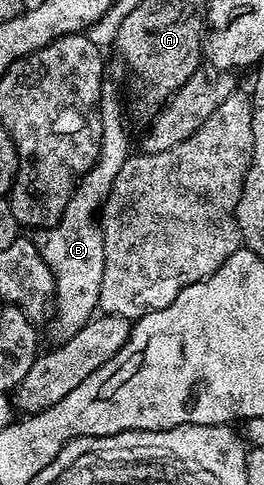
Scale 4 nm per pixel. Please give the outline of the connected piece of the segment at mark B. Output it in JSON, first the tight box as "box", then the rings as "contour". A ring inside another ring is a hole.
{"box":[33,94,133,342],"contour":[[[111,94],[104,95],[99,102],[99,117],[101,118],[101,146],[95,159],[94,166],[79,179],[79,184],[69,198],[69,206],[65,206],[65,214],[51,228],[44,228],[34,233],[33,239],[39,248],[45,266],[55,275],[55,299],[53,301],[53,315],[51,320],[51,336],[55,342],[62,342],[73,338],[85,322],[100,311],[99,299],[101,298],[101,278],[105,274],[105,238],[101,213],[103,204],[109,198],[109,190],[117,178],[117,170],[125,164],[128,156],[132,155],[133,148],[127,134],[127,120],[123,117],[123,104]]]}

